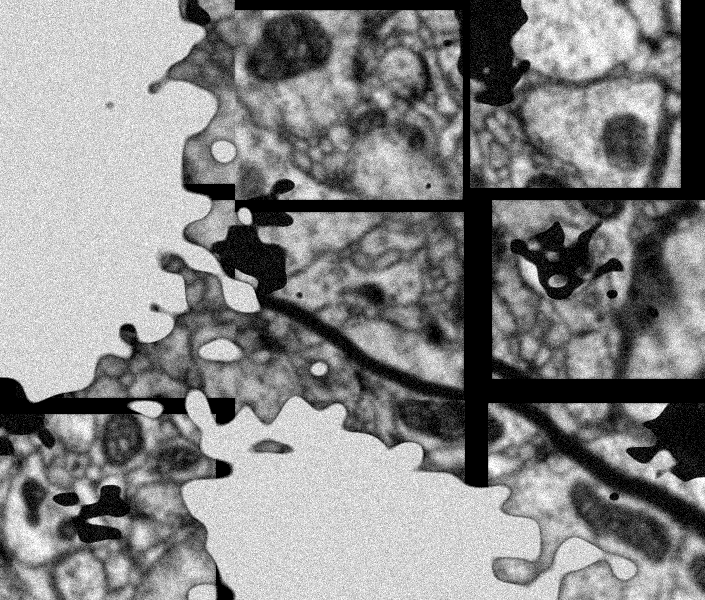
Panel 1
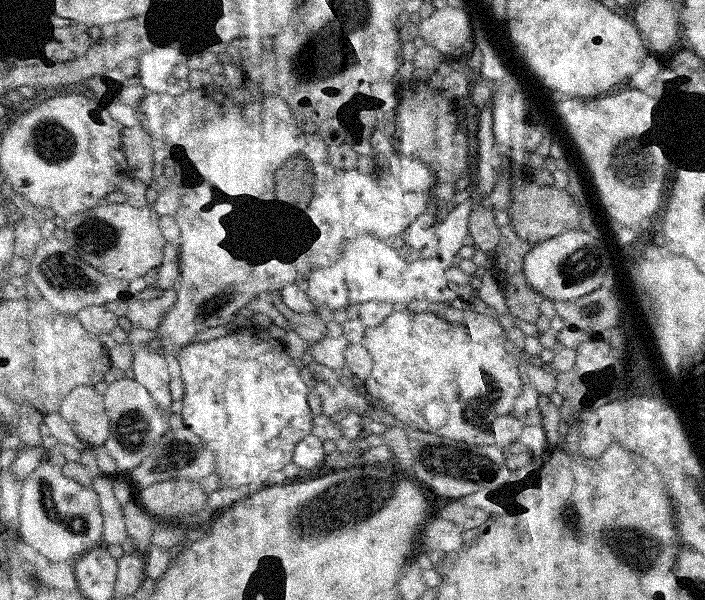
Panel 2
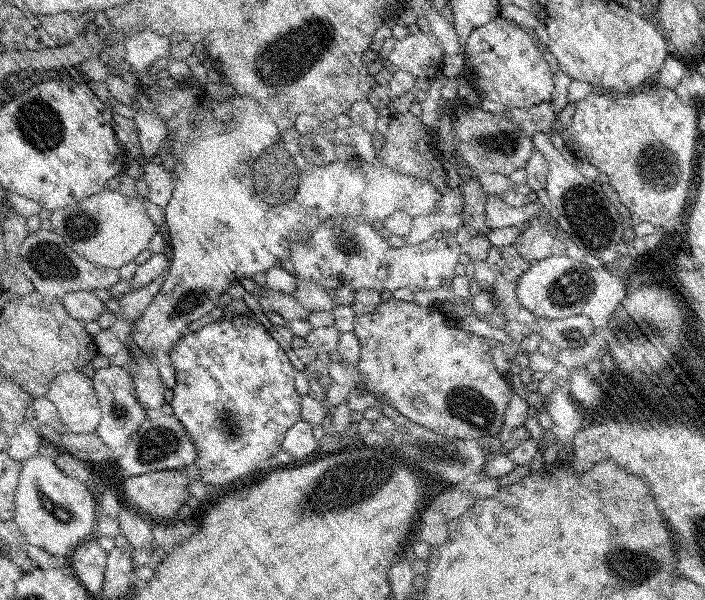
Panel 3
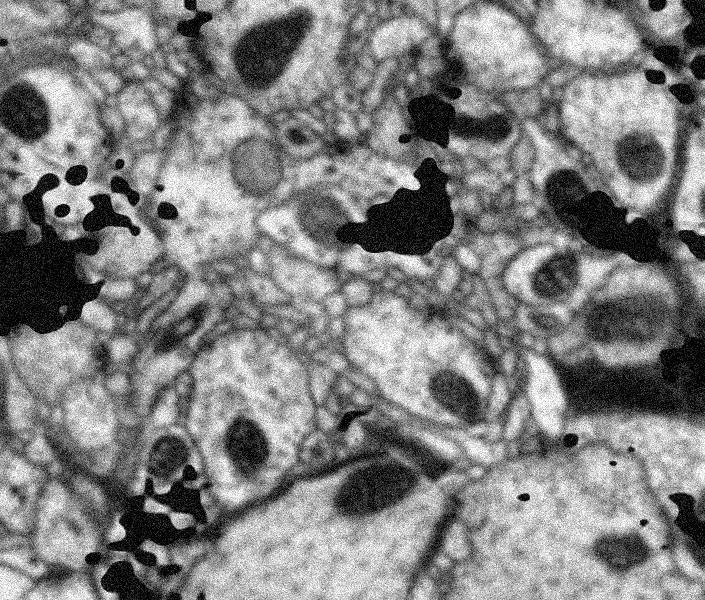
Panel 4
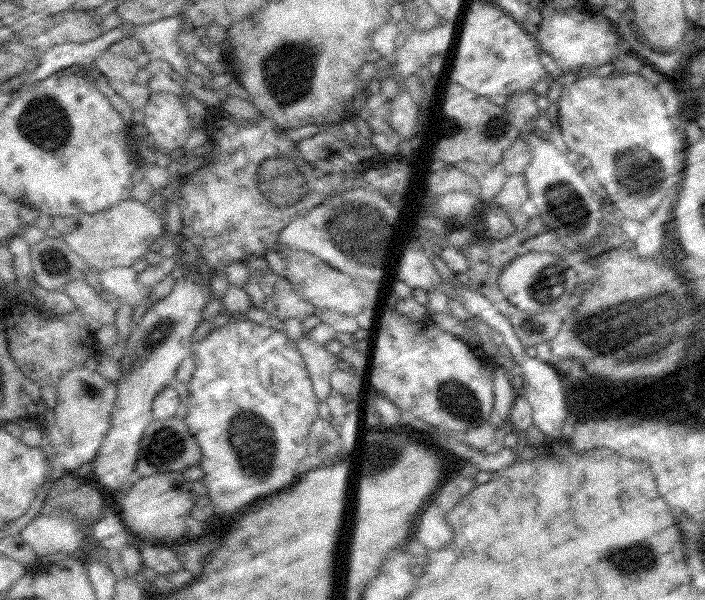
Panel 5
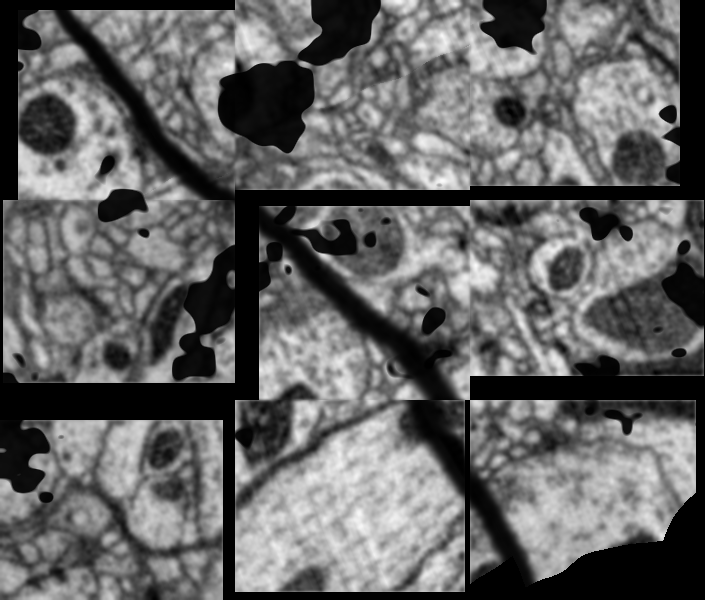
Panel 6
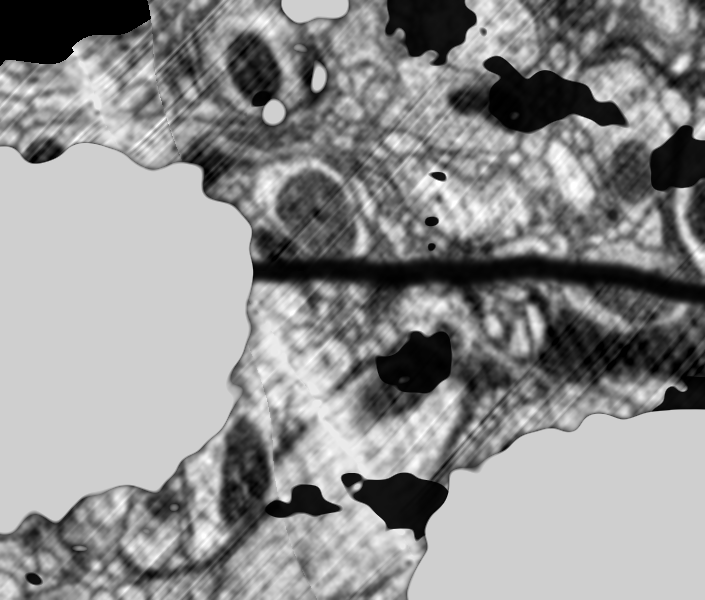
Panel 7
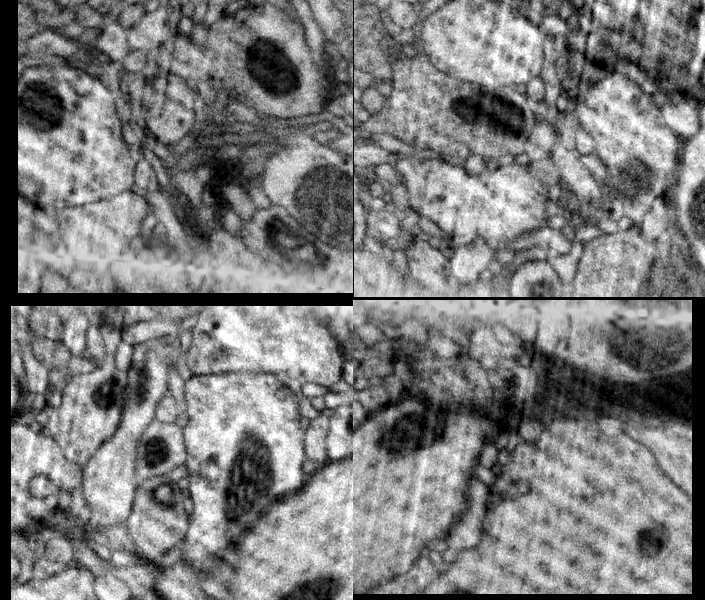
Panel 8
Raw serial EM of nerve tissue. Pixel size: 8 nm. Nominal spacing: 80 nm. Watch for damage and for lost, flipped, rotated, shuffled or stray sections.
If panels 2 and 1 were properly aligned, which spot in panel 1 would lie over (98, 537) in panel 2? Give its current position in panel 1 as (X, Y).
(83, 547)

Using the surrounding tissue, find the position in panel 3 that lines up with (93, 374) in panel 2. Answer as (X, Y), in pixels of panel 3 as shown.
(84, 362)

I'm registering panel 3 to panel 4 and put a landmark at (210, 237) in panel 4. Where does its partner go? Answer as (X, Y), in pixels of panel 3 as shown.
(225, 249)

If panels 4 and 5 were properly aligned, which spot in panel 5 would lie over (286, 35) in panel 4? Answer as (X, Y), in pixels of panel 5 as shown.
(317, 50)

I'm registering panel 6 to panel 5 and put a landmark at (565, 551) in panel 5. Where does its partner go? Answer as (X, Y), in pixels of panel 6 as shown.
(563, 552)

